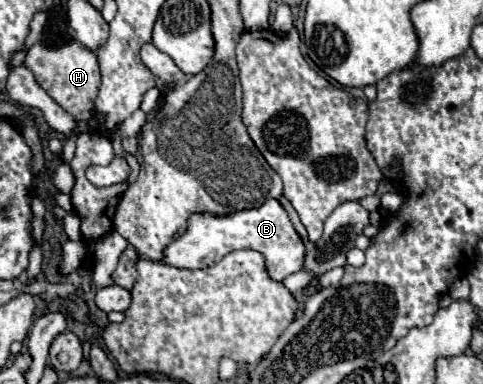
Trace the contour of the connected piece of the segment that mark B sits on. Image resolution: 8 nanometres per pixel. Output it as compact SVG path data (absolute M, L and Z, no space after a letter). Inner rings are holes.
M269 199L257 209L243 209L241 213L229 213L229 217L213 217L213 213L193 213L193 217L189 217L187 231L165 247L161 261L173 267L203 269L211 267L229 251L237 249L255 249L263 253L267 271L275 281L283 281L287 275L301 271L301 261L305 259L305 245L293 229L287 211L279 205L277 199Z

